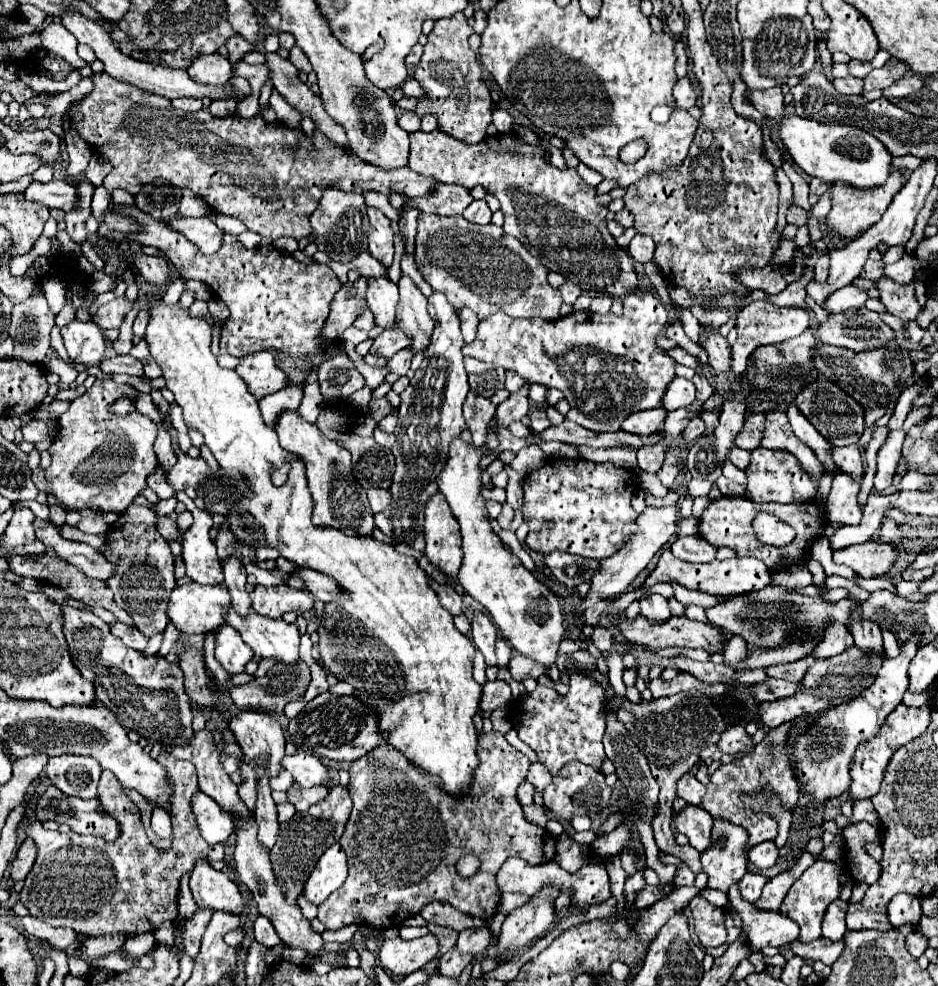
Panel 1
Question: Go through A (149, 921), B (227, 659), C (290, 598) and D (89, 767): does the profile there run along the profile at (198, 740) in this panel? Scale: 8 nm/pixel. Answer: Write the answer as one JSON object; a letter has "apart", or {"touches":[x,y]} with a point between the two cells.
{"A":{"touches":[189,762]},"B":"apart","C":"apart","D":"apart"}

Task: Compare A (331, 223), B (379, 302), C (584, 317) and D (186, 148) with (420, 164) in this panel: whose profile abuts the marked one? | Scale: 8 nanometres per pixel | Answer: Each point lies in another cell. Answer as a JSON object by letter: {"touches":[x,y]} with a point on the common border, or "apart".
{"A":"apart","B":"apart","C":{"touches":[629,293]},"D":{"touches":[422,174]}}

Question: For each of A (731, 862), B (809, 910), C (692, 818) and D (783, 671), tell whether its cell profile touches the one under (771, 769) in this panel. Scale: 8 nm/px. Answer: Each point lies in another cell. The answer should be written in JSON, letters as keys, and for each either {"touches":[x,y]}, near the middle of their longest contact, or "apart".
{"A":{"touches":[739,826]},"B":"apart","C":{"touches":[707,811]},"D":"apart"}

